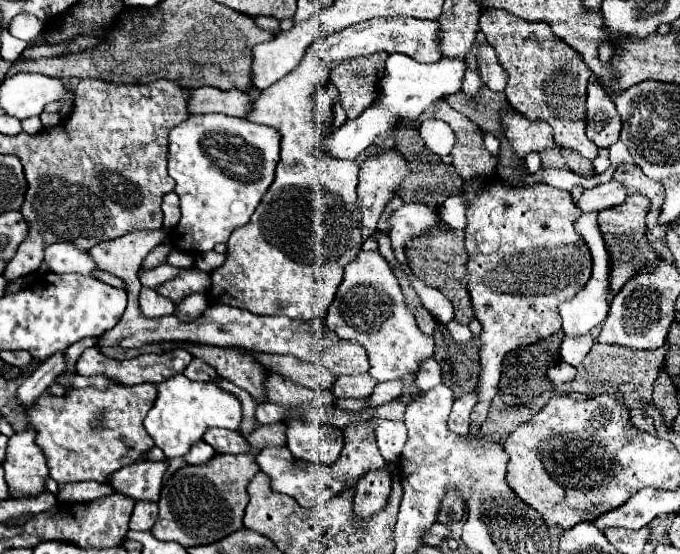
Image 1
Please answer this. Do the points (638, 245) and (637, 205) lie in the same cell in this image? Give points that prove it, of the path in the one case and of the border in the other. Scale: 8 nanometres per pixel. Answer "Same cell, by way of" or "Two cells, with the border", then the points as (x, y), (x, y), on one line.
Same cell, by way of (635, 225)

